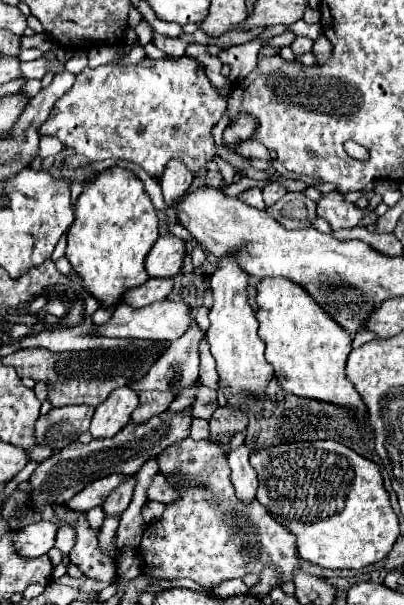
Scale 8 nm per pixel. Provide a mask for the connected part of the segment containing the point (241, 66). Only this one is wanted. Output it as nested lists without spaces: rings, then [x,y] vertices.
[[[271,26],[271,28],[265,28],[257,38],[245,42],[245,44],[239,44],[239,46],[233,46],[233,48],[227,48],[219,54],[219,60],[223,64],[229,64],[231,66],[231,72],[235,74],[235,82],[243,80],[255,66],[257,66],[257,54],[261,50],[261,46],[265,46],[267,40],[283,34],[287,30],[287,26]]]

